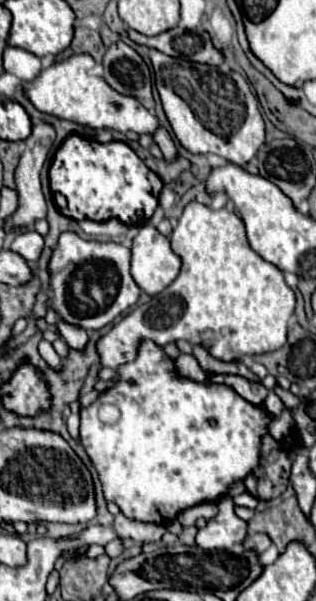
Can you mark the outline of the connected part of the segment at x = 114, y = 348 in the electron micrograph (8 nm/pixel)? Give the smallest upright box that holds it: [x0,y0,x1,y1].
[97,202,295,368]

